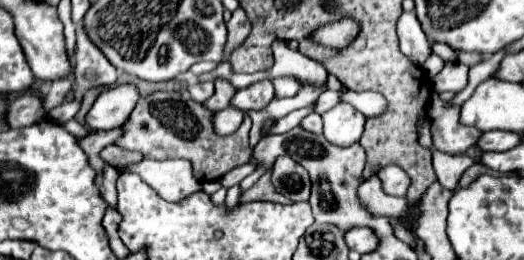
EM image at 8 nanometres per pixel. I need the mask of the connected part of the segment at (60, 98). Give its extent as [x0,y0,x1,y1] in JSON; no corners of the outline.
[43,78,73,113]

